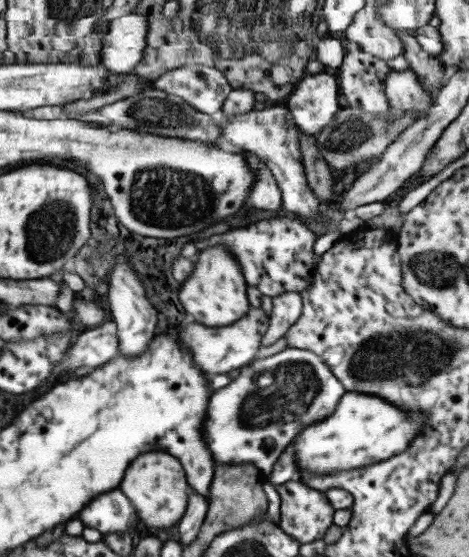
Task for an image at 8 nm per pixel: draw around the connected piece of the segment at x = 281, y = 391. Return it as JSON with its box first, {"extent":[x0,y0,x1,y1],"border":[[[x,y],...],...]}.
{"extent":[204,347,346,474],"border":[[[286,347],[279,353],[243,366],[239,375],[241,377],[236,377],[227,387],[211,393],[204,436],[216,463],[253,462],[266,474],[270,473],[275,459],[284,447],[300,434],[299,431],[312,423],[324,421],[346,393],[341,382],[331,373],[328,364],[308,348]]]}

